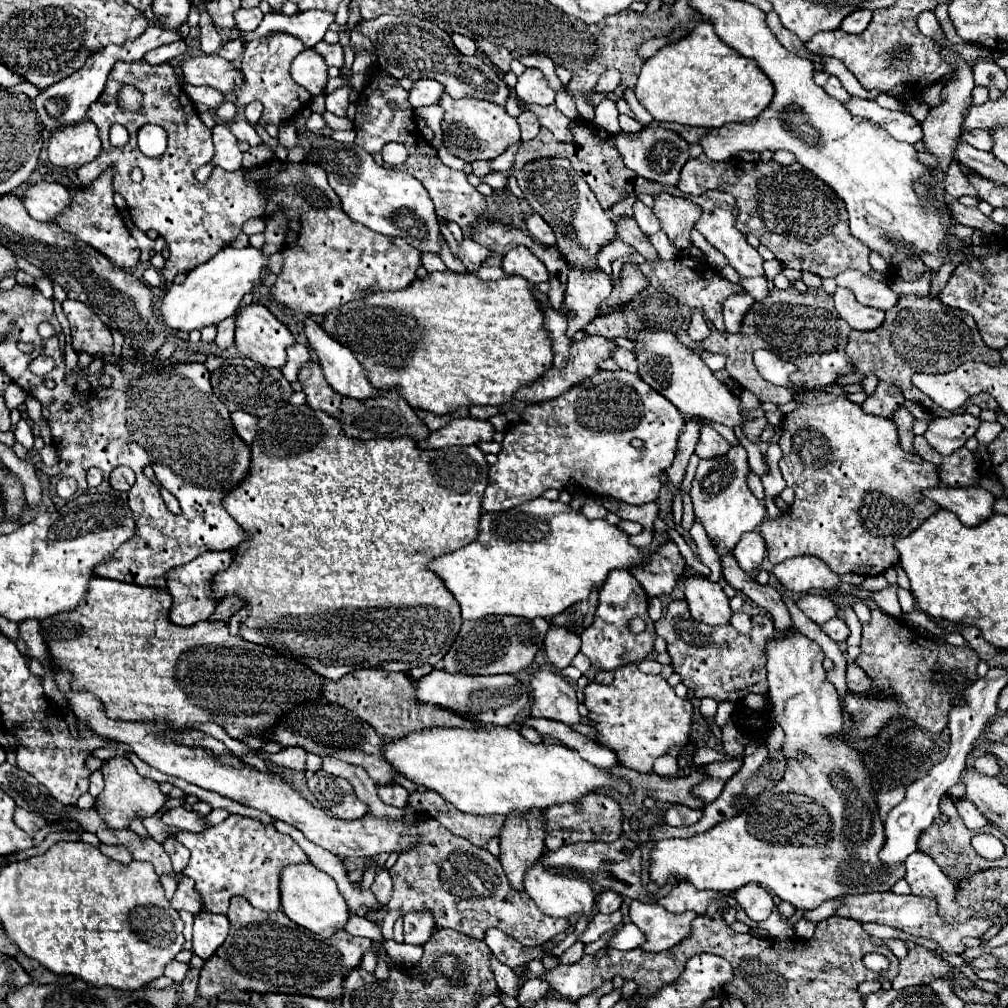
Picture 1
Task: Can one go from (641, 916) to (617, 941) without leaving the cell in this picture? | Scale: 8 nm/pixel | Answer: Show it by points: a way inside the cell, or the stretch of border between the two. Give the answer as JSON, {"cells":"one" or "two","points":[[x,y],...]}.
{"cells":"two","points":[[630,922],[638,926],[638,928],[645,934],[646,941],[641,945],[641,947]]}

